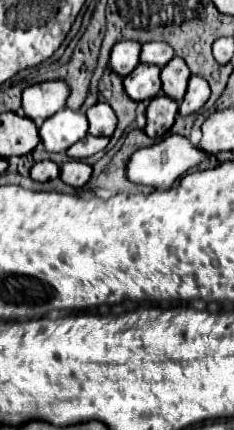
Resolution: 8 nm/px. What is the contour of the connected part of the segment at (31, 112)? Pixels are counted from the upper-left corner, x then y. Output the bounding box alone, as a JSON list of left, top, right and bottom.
[22,81,68,127]

